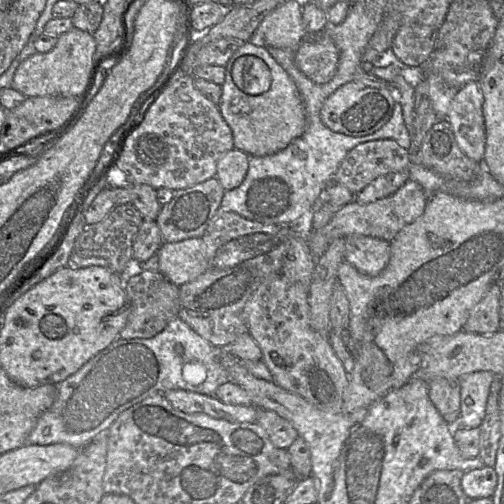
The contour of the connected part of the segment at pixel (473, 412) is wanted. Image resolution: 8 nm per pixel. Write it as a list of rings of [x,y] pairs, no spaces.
[[[476,371],[462,375],[460,380],[459,424],[465,428],[479,427],[484,420],[491,384],[496,375]]]

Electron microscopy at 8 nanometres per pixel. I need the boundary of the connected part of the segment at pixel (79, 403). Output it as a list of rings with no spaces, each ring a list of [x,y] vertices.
[[[177,316],[167,324],[163,331],[152,338],[122,339],[118,337],[75,374],[56,384],[57,398],[53,405],[39,417],[26,444],[44,446],[67,443],[80,449],[98,433],[106,431],[123,411],[150,396],[172,389],[215,396],[217,388],[230,381],[227,371],[220,362],[220,349],[225,348],[213,346]]]

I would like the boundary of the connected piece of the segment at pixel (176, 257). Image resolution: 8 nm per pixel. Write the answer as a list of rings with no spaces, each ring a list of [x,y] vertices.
[[[202,238],[163,243],[157,254],[160,273],[178,287],[193,281],[207,268]]]

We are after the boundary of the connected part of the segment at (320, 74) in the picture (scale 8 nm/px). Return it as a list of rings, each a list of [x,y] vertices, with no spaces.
[[[324,32],[309,34],[296,48],[295,64],[309,79],[318,84],[329,82],[335,75],[339,52]]]

